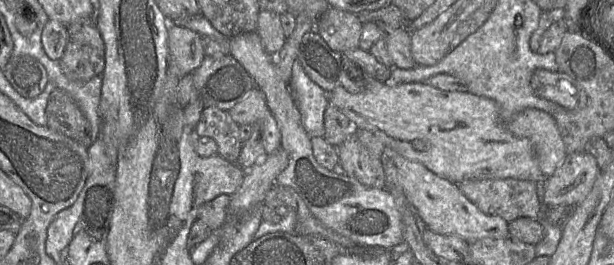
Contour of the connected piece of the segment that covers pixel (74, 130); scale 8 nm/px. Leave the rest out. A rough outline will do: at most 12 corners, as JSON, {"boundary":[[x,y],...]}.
{"boundary":[[55,87],[47,126],[90,147],[91,126],[74,99]]}

